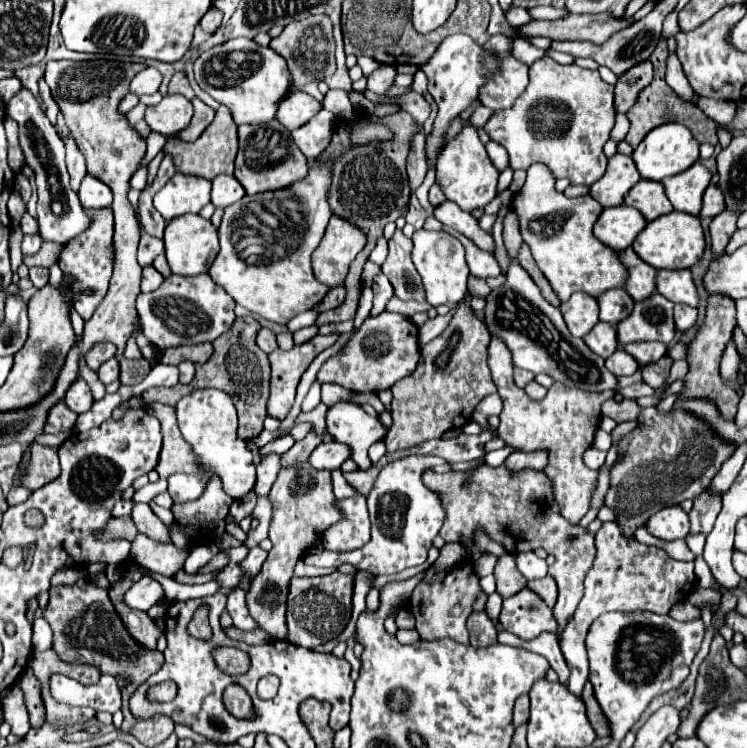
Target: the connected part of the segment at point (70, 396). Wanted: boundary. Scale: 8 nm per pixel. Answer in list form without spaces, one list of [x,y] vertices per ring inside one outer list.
[[[83,379],[73,381],[71,389],[65,393],[65,405],[69,405],[69,409],[73,409],[77,415],[85,413],[91,409],[93,405],[93,397],[91,397],[91,389],[89,385],[85,385]]]

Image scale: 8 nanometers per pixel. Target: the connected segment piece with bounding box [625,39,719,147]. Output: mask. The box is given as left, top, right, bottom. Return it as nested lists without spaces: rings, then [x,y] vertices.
[[[661,39],[661,41],[657,43],[655,51],[653,51],[651,57],[649,57],[649,61],[651,61],[653,67],[655,67],[655,77],[653,77],[653,81],[639,93],[637,103],[635,103],[635,105],[629,109],[629,113],[627,113],[627,117],[629,117],[629,121],[631,121],[631,129],[629,129],[627,137],[625,137],[625,141],[627,141],[631,147],[637,147],[637,145],[643,141],[643,137],[645,137],[651,129],[655,129],[655,127],[659,127],[659,125],[663,125],[663,123],[681,123],[681,125],[685,125],[685,127],[693,133],[693,137],[695,137],[699,143],[717,145],[717,143],[719,143],[719,141],[717,141],[717,123],[715,123],[713,119],[709,119],[697,105],[681,101],[681,99],[675,95],[675,91],[665,83],[665,59],[667,59],[667,41]]]

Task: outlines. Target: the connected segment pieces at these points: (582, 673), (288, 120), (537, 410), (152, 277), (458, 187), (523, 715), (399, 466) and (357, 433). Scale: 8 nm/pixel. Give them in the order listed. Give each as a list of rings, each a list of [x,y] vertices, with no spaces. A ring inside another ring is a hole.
[[[613,521],[603,523],[603,527],[595,533],[595,563],[585,575],[585,593],[583,599],[577,605],[577,611],[573,617],[569,617],[565,629],[559,635],[559,647],[561,653],[571,669],[571,677],[567,683],[567,689],[581,697],[581,689],[589,675],[589,663],[585,653],[585,637],[589,631],[589,625],[607,611],[621,611],[621,613],[633,613],[633,611],[653,611],[657,615],[667,615],[669,609],[683,601],[689,591],[695,587],[695,573],[693,563],[677,561],[669,557],[659,547],[647,547],[635,541],[635,537],[625,535],[621,527]]]
[[[293,89],[281,101],[279,111],[277,111],[277,121],[285,129],[293,131],[293,129],[305,125],[315,113],[319,113],[319,109],[321,109],[319,101],[315,101],[311,95],[303,93],[303,91]]]
[[[491,337],[489,343],[489,369],[497,385],[497,393],[503,399],[503,411],[499,415],[501,423],[497,427],[499,437],[521,451],[543,449],[549,453],[549,465],[545,475],[553,481],[555,501],[561,507],[561,515],[569,523],[579,523],[591,507],[591,497],[597,487],[597,471],[591,471],[583,465],[581,455],[593,445],[593,435],[599,427],[601,403],[615,395],[615,391],[589,393],[583,389],[569,389],[561,383],[553,383],[547,391],[547,397],[533,401],[523,389],[513,383],[513,363],[509,349],[497,337]]]
[[[145,267],[145,269],[143,269],[141,291],[151,293],[151,291],[155,291],[161,283],[163,283],[163,275],[161,275],[161,273],[157,273],[157,269],[153,269],[153,267]]]
[[[465,125],[463,131],[443,149],[443,157],[437,159],[437,185],[453,203],[463,211],[473,211],[485,207],[497,195],[497,177],[499,171],[487,157],[485,145],[479,141],[479,135],[473,127]]]
[[[521,695],[515,703],[515,711],[513,711],[513,725],[521,725],[523,721],[529,719],[529,697]]]
[[[409,455],[405,459],[397,459],[387,463],[367,495],[367,509],[371,517],[371,541],[355,551],[333,553],[321,551],[319,555],[305,557],[305,563],[317,567],[339,567],[341,563],[351,563],[357,571],[369,571],[373,575],[399,573],[407,567],[415,567],[427,561],[427,553],[435,535],[439,533],[445,521],[445,509],[441,503],[441,495],[427,489],[423,485],[423,473],[439,463],[445,463],[433,455]]]
[[[337,403],[327,411],[329,435],[353,449],[353,461],[359,469],[369,469],[373,463],[367,457],[367,449],[385,437],[385,429],[377,417],[369,417],[361,405]]]

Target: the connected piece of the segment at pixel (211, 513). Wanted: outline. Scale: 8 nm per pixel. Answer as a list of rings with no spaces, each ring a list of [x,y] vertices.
[[[213,477],[213,481],[207,485],[207,491],[201,495],[201,499],[191,503],[177,503],[171,507],[175,521],[183,525],[205,525],[213,521],[221,521],[229,513],[229,505],[233,499],[221,491],[221,481]]]

